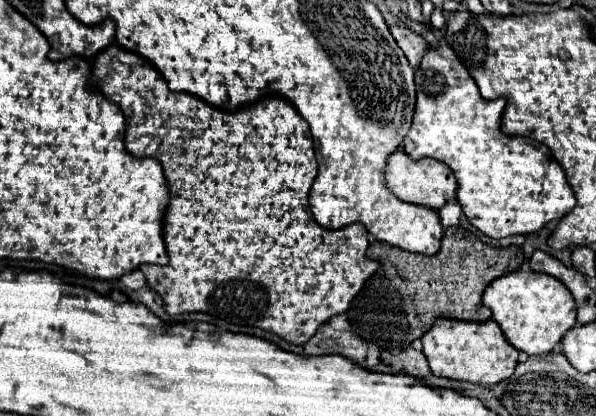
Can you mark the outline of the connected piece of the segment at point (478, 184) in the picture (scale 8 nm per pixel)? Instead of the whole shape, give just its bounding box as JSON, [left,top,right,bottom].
[404,38,576,238]

